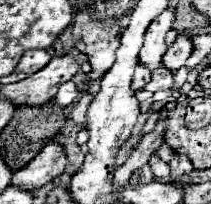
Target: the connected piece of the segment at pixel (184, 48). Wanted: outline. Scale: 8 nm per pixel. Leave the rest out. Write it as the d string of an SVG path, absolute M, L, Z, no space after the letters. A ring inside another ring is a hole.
M180 35L172 47L168 47L168 51L164 53L162 65L170 71L178 71L180 67L184 67L186 59L192 53L192 39L188 35Z

